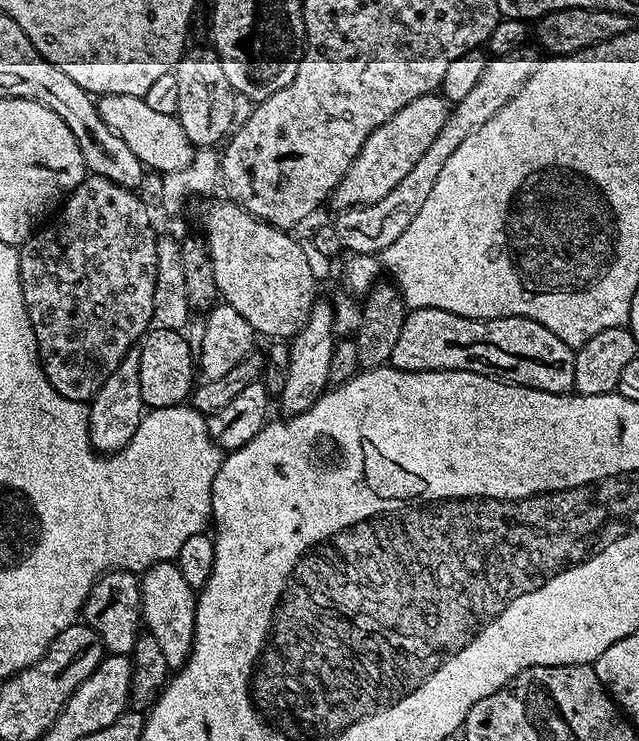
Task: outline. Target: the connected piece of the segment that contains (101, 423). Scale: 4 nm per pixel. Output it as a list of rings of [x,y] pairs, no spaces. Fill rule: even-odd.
[[[133,346],[118,362],[114,374],[102,382],[102,386],[92,396],[87,405],[88,437],[92,447],[100,454],[111,454],[122,450],[130,442],[130,438],[138,430],[140,418],[146,411],[142,398],[142,382],[140,381],[140,350]]]

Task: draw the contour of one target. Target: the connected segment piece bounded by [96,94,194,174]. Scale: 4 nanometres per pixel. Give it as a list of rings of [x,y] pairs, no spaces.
[[[110,94],[101,96],[96,100],[96,110],[102,122],[134,150],[145,169],[156,171],[156,174],[163,174],[168,171],[180,171],[188,166],[192,160],[194,146],[190,138],[186,138],[186,132],[176,121],[175,116],[161,114],[146,106],[142,96],[127,96],[126,94]]]

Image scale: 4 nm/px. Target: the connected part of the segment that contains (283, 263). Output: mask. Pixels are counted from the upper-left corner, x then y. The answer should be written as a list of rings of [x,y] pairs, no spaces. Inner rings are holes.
[[[221,200],[208,207],[204,214],[204,241],[211,254],[217,293],[234,307],[238,314],[251,324],[255,333],[274,336],[276,340],[288,340],[308,320],[308,314],[316,301],[314,272],[309,253],[287,231],[274,227],[229,200]]]

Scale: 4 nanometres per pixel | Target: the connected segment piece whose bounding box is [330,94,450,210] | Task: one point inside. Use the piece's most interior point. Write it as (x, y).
(392, 150)

